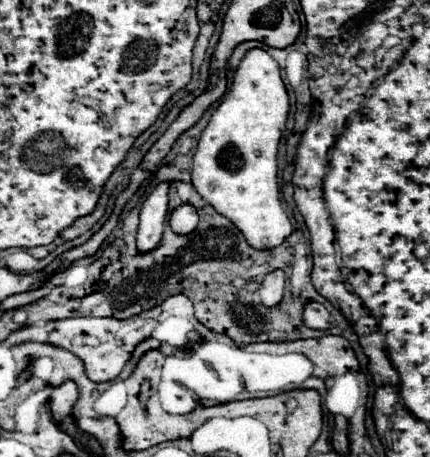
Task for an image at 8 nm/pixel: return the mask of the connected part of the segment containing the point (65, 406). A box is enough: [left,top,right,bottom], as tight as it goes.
[48,380,78,422]

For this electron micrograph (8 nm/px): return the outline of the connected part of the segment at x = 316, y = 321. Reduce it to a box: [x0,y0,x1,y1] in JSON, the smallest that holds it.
[302,302,328,330]

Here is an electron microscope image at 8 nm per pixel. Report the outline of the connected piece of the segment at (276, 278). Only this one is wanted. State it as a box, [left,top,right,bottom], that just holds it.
[258,270,286,306]

